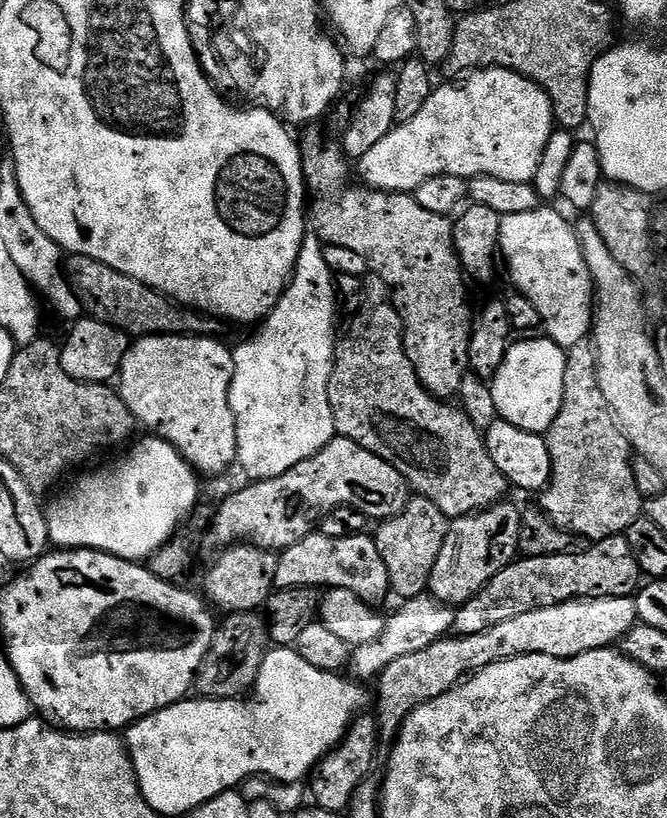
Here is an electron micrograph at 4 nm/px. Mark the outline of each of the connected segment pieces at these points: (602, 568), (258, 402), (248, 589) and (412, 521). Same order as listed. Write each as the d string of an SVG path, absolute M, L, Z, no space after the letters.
M627 535L597 540L585 548L588 548L585 552L569 550L557 556L526 556L507 564L501 572L494 574L494 578L490 578L490 582L486 582L486 586L482 586L482 590L478 590L478 594L474 594L474 598L455 609L456 617L452 623L455 635L482 634L490 630L490 626L498 626L498 622L518 618L518 614L530 614L530 610L542 610L546 606L558 606L571 600L632 596L641 587L642 573L638 566L638 558L634 558L634 550L630 550Z
M311 234L305 235L298 254L296 271L292 273L292 279L289 280L288 286L280 296L279 302L274 306L274 310L259 325L259 328L261 327L260 333L257 336L250 337L245 344L235 345L232 354L234 358L234 378L230 382L230 410L234 410L236 437L238 438L236 458L238 468L241 468L248 475L247 479L252 482L278 478L278 474L286 474L286 470L291 470L293 466L298 466L298 462L306 462L306 458L318 454L318 450L326 447L337 435L337 430L334 426L334 414L330 410L330 394L328 391L330 390L330 378L332 377L332 361L336 359L336 346L338 343L338 331L336 332L338 284L334 279L334 273L330 270L330 266L326 266L324 249L325 245L320 243L319 238Z
M251 542L233 544L225 548L208 568L204 576L203 595L209 605L221 613L260 612L267 605L276 588L277 553L266 548L255 548Z
M413 495L396 515L379 521L377 528L380 529L374 532L374 539L386 566L388 587L393 597L400 596L401 601L406 601L428 592L428 579L442 550L442 542L446 542L449 523L449 517L444 516L434 502L418 495Z

